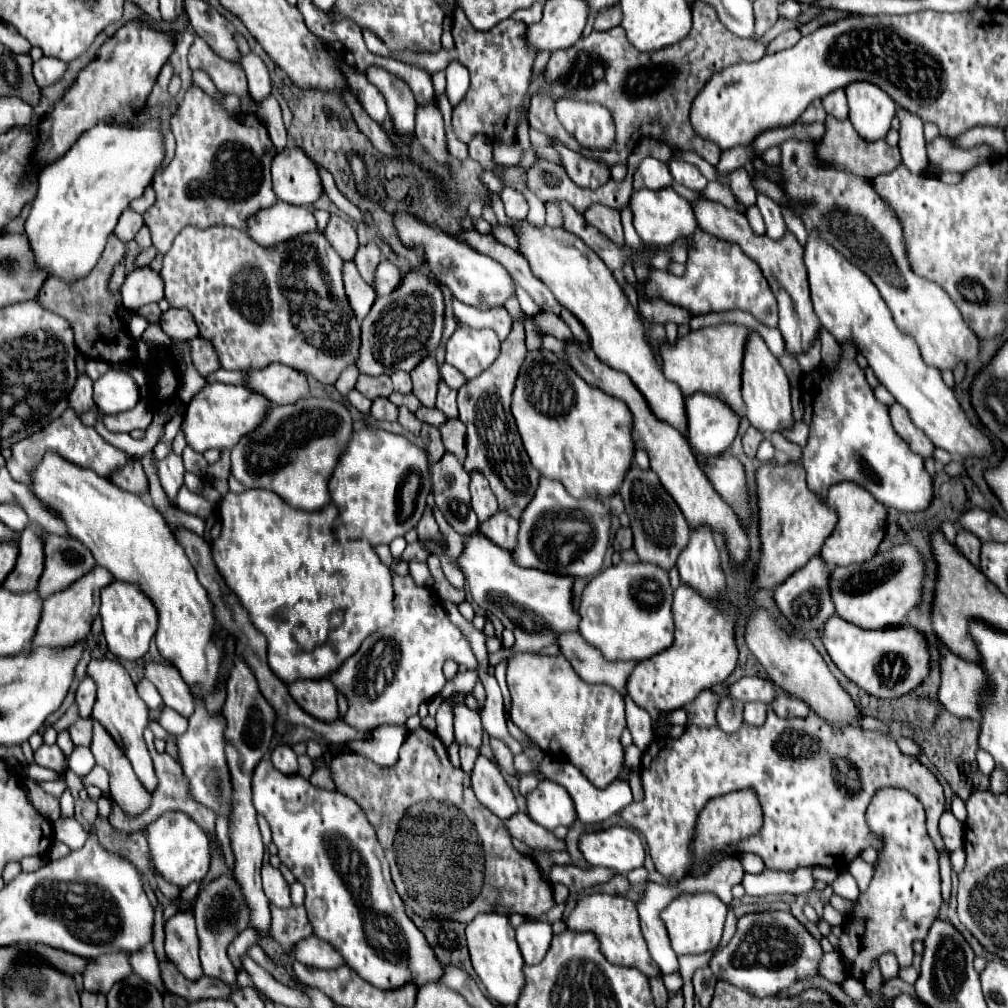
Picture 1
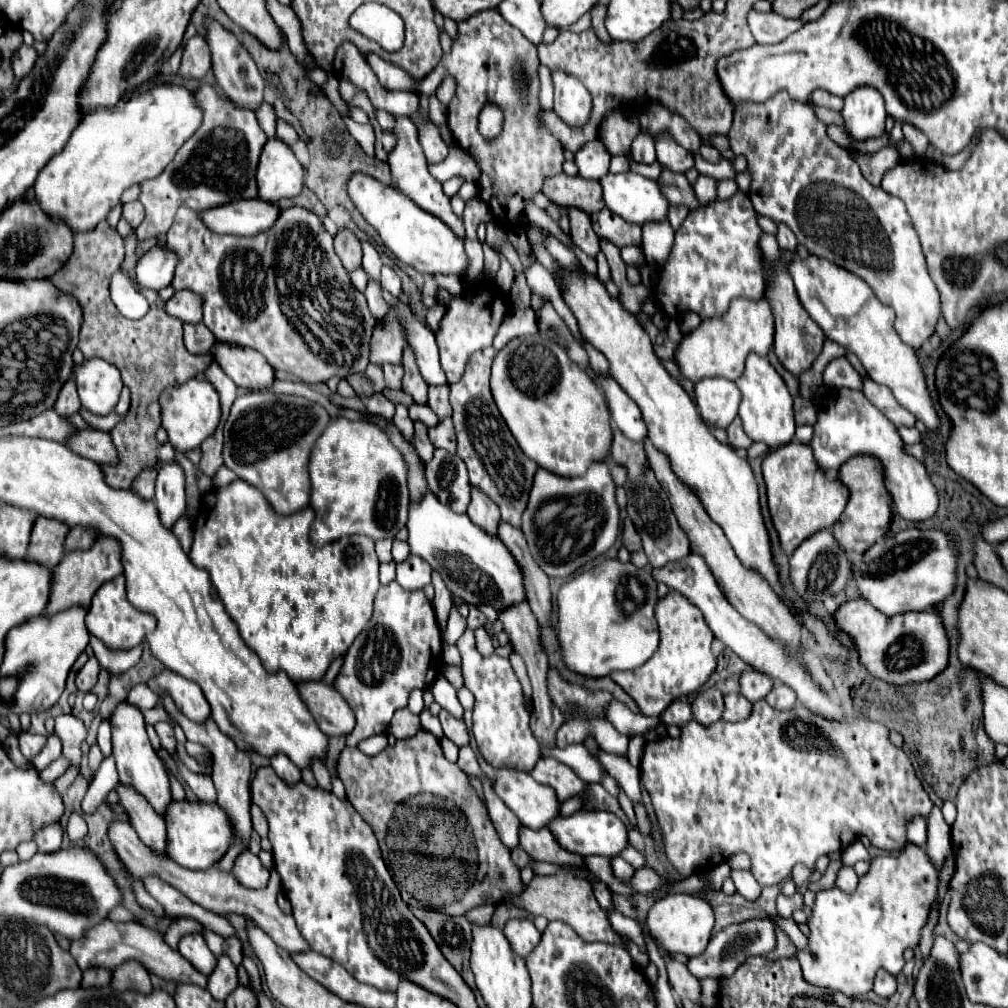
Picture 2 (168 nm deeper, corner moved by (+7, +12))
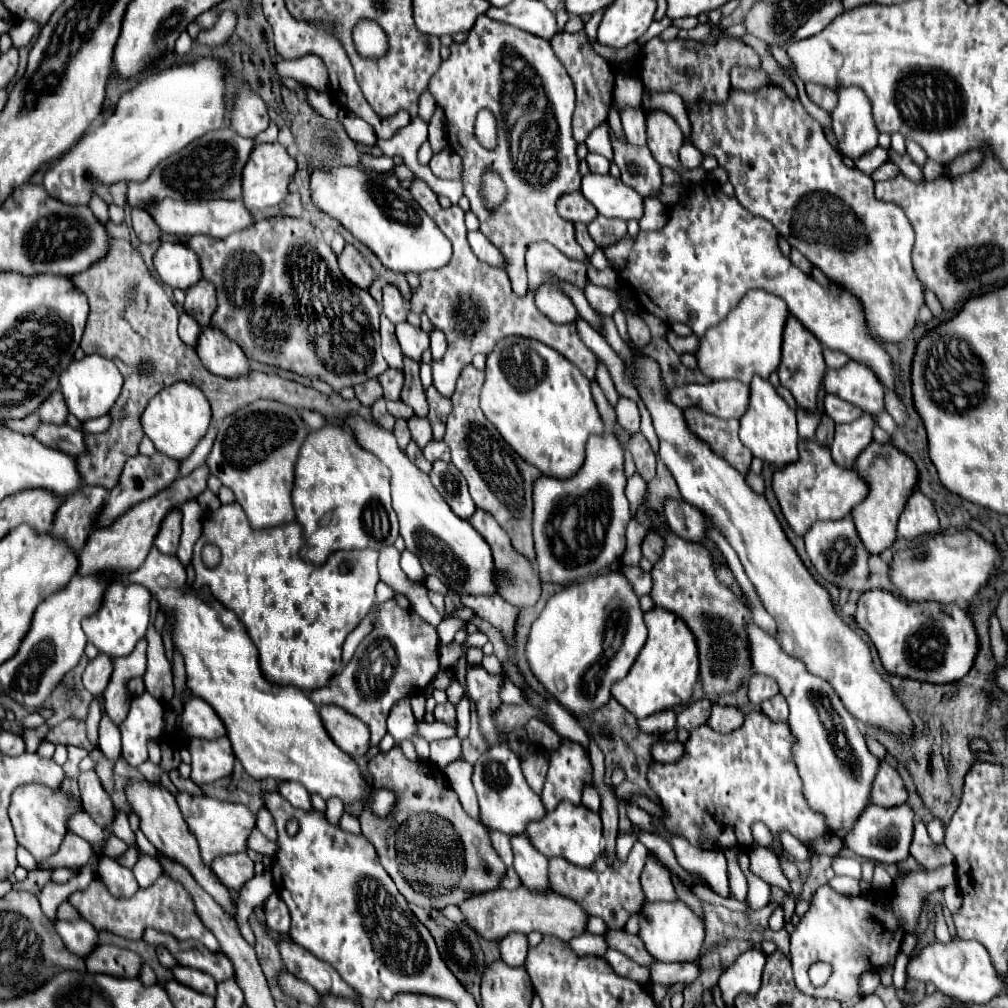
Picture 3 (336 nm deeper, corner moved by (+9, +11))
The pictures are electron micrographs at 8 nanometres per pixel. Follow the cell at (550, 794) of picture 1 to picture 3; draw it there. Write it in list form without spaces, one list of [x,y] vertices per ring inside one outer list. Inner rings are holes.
[[[495,744],[481,754],[473,764],[473,786],[479,800],[479,820],[487,830],[517,836],[525,832],[525,824],[529,824],[529,820],[539,820],[545,814],[541,798],[529,790],[529,784],[525,784],[519,756],[507,744]]]

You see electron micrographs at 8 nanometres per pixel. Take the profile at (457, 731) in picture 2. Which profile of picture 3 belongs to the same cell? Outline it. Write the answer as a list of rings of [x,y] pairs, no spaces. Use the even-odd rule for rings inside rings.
[[[445,702],[445,704],[437,704],[435,708],[435,720],[441,720],[441,722],[447,722],[447,724],[455,724],[455,706],[451,702]]]

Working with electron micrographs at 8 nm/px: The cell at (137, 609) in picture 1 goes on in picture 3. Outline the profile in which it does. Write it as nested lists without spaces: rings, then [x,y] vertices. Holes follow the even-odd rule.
[[[113,582],[105,594],[105,602],[101,610],[93,616],[87,616],[83,620],[83,632],[87,636],[87,642],[93,644],[99,652],[119,658],[129,656],[135,648],[135,644],[145,636],[147,624],[149,624],[149,600],[151,594],[141,584],[129,584],[129,582]]]

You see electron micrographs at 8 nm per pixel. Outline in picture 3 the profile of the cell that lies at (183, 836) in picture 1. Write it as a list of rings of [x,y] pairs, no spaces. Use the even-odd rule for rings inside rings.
[[[175,792],[175,800],[181,808],[181,814],[185,822],[189,824],[189,830],[197,836],[201,856],[205,864],[209,866],[213,862],[213,856],[225,856],[225,854],[237,854],[247,850],[247,840],[255,828],[255,814],[243,804],[233,802],[221,802],[207,796],[191,796],[185,792]]]

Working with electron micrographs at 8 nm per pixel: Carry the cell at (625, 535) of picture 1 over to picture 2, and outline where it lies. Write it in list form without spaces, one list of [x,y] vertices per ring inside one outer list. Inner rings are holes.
[[[623,519],[623,531],[621,531],[621,545],[627,547],[629,551],[639,551],[641,543],[639,543],[639,535],[631,523],[631,519]]]

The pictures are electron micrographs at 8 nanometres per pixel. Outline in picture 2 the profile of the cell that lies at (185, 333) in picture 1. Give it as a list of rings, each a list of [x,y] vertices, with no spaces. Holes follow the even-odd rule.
[[[179,291],[169,301],[165,301],[167,315],[181,319],[183,323],[199,323],[203,317],[201,299],[191,291]]]

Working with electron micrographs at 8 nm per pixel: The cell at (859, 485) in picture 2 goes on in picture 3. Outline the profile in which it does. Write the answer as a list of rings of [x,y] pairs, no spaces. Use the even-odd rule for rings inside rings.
[[[871,442],[861,452],[861,456],[857,458],[857,470],[869,484],[869,496],[857,508],[853,508],[851,514],[865,548],[869,548],[871,554],[881,554],[883,550],[893,546],[897,538],[897,520],[907,504],[907,498],[917,488],[919,470],[905,452],[901,452],[893,444],[877,442]]]

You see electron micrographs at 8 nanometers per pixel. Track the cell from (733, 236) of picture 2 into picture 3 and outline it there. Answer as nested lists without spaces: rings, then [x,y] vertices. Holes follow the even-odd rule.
[[[713,182],[685,186],[681,200],[669,208],[667,224],[661,230],[641,230],[637,238],[625,236],[603,248],[603,252],[617,276],[633,286],[641,306],[665,324],[687,324],[695,336],[703,338],[707,328],[727,318],[745,292],[763,288],[781,296],[791,314],[821,344],[871,366],[885,386],[895,388],[891,356],[869,336],[861,302],[833,284],[825,290],[793,266],[781,254],[779,232],[769,220],[761,220],[741,208],[737,198],[725,196]]]

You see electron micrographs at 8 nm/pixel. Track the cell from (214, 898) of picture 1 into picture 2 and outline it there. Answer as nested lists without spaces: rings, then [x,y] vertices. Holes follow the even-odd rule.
[[[219,955],[213,973],[207,977],[207,989],[213,993],[215,999],[223,1001],[237,985],[237,965],[227,955]]]

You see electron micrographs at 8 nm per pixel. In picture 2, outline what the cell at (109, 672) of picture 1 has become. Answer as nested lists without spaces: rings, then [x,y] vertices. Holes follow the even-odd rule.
[[[127,699],[117,703],[117,707],[113,709],[111,717],[111,735],[113,735],[113,757],[117,763],[117,771],[119,771],[119,781],[133,785],[139,793],[143,793],[147,797],[147,801],[155,807],[155,811],[159,811],[163,815],[167,803],[171,803],[171,791],[169,791],[169,779],[167,773],[161,765],[161,759],[157,757],[157,753],[153,751],[147,733],[145,733],[145,719],[139,707],[131,705]]]

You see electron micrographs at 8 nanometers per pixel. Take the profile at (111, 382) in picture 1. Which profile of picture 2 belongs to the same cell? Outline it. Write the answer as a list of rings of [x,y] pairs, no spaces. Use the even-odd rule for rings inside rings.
[[[95,357],[95,359],[85,361],[81,367],[79,365],[73,367],[73,375],[75,375],[75,381],[77,381],[81,405],[85,409],[89,409],[95,415],[109,415],[115,409],[119,395],[121,395],[121,389],[123,389],[123,381],[121,381],[121,373],[113,365]]]

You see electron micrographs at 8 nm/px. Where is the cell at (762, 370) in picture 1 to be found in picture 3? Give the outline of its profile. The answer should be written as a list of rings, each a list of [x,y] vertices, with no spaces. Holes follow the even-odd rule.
[[[757,376],[751,382],[751,402],[749,402],[749,410],[741,418],[739,438],[743,446],[749,448],[755,458],[775,468],[783,468],[799,458],[797,456],[799,434],[797,434],[795,410],[787,406],[787,402],[775,392],[775,388],[767,380],[761,380]]]

